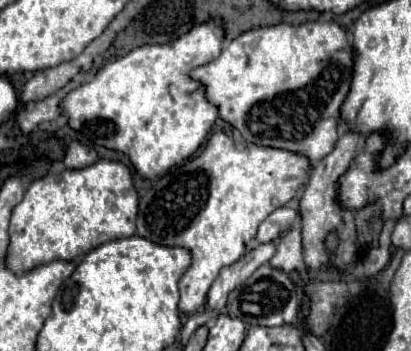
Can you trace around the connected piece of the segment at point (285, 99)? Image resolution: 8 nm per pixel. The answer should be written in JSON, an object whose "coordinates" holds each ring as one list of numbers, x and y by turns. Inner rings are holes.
{"coordinates":[[335,20,305,22,305,24,299,24,299,26,281,22,281,24,275,24,275,26,255,28,255,30,249,30,249,32,243,32,241,36,237,36,235,40,231,40,223,48,223,52,221,52,219,58,211,60,209,64,203,64,203,66,195,68,191,72,191,78,195,78,195,80,199,80,199,82,203,82,207,86,207,100,219,108,219,116,225,122,229,122,231,126,235,126,247,142,261,144,261,146,271,146,271,148,285,148,285,150,291,150,291,152,299,152,299,154,305,154,311,162,317,162,325,154,329,154,333,150,335,142,337,142,337,128,341,124,341,104,345,102,345,98,349,94,351,78,353,78,353,60,355,60,355,50,347,42,347,32]]}

